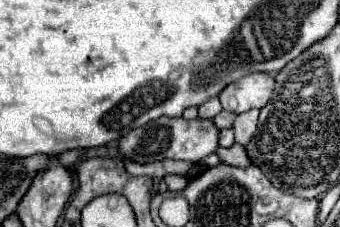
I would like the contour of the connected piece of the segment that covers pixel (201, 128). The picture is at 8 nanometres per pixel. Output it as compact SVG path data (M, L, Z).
M158 118L148 122L142 128L130 130L130 134L122 136L118 142L118 150L124 160L134 160L138 164L148 164L154 160L190 160L200 162L208 154L214 154L218 148L218 128L212 120L184 120L184 118Z

